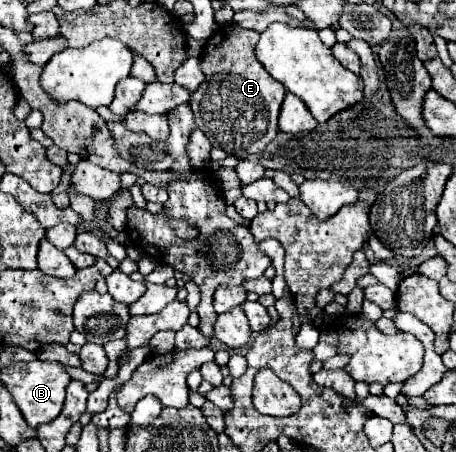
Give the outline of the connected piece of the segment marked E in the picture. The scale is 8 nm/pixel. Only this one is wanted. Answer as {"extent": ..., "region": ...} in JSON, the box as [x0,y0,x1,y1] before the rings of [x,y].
{"extent":[190,23,286,157],"region":[[[236,23],[222,25],[204,43],[200,69],[206,81],[192,93],[190,107],[198,129],[208,137],[212,147],[220,147],[228,155],[244,157],[262,151],[278,133],[278,115],[286,89],[272,79],[264,65],[256,59],[254,47],[258,33],[242,29]]]}

